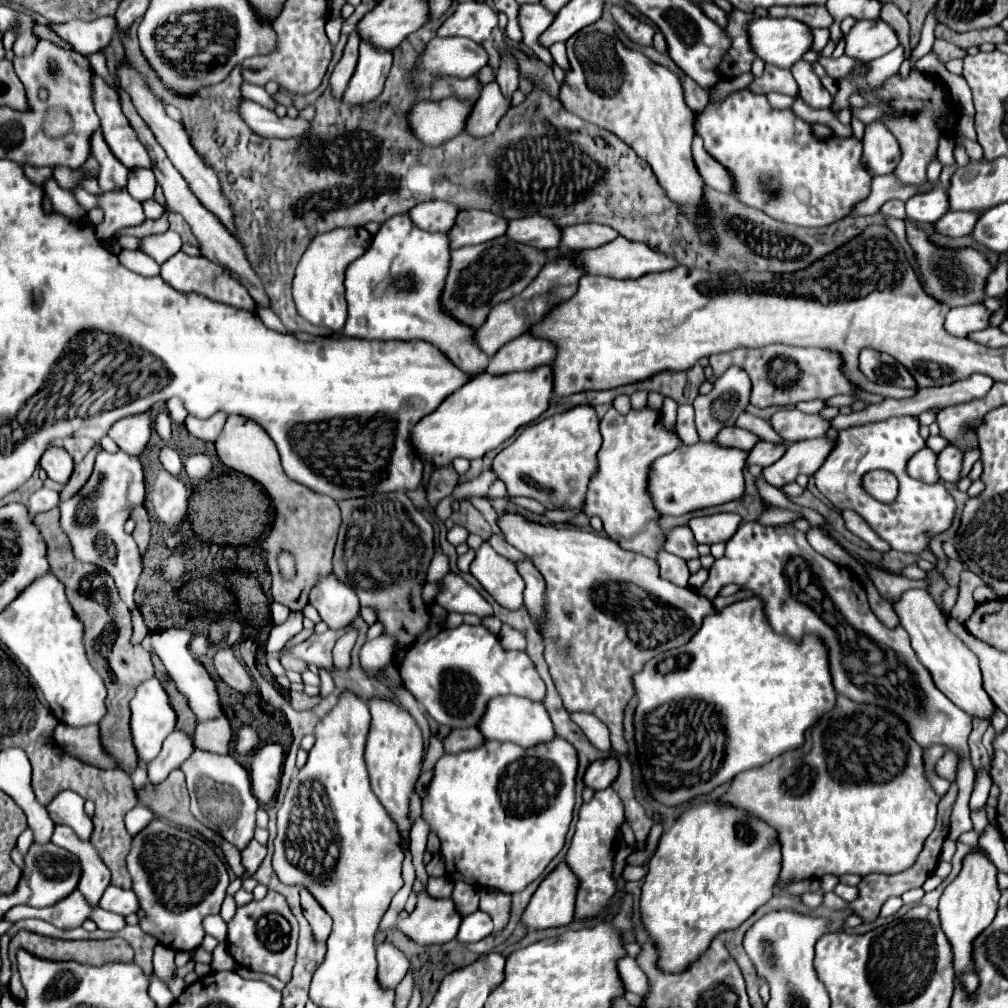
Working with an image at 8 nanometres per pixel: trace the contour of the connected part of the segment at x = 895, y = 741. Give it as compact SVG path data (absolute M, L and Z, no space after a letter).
M837 696L835 708L813 726L809 740L809 750L801 746L769 764L737 774L729 790L719 798L723 806L745 810L777 830L783 854L777 882L819 880L825 874L891 875L911 868L935 828L939 796L923 774L923 750L907 736L903 722L883 708L855 704L845 696Z

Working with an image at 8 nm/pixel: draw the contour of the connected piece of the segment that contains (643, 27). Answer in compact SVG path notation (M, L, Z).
M613 6L613 8L611 8L611 14L613 14L615 24L625 32L625 36L627 36L633 44L653 46L653 34L655 34L655 30L653 30L649 24L639 22L637 18L633 18L629 12L625 12L625 10L619 8L619 6Z

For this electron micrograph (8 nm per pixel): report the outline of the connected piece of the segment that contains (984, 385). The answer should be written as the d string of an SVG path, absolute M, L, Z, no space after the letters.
M973 374L965 380L959 380L959 382L953 382L953 384L947 384L947 386L933 386L933 388L917 388L915 396L911 398L901 398L901 400L895 400L895 398L885 398L883 402L879 404L865 404L863 410L859 412L851 412L851 414L839 414L831 420L831 428L835 430L845 430L845 428L851 428L851 426L859 426L859 424L869 424L869 422L879 422L879 420L887 420L887 418L893 418L893 416L919 416L921 412L925 410L941 410L941 408L947 408L947 406L957 406L957 404L965 404L969 400L977 400L977 398L985 398L987 392L991 390L993 386L993 380L985 374Z

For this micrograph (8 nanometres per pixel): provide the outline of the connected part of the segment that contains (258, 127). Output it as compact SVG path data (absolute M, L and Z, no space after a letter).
M253 100L239 102L239 116L253 132L259 132L261 136L277 136L277 138L301 136L303 132L307 132L307 124L309 124L307 120L301 118L289 118L289 116L279 118L275 112Z

